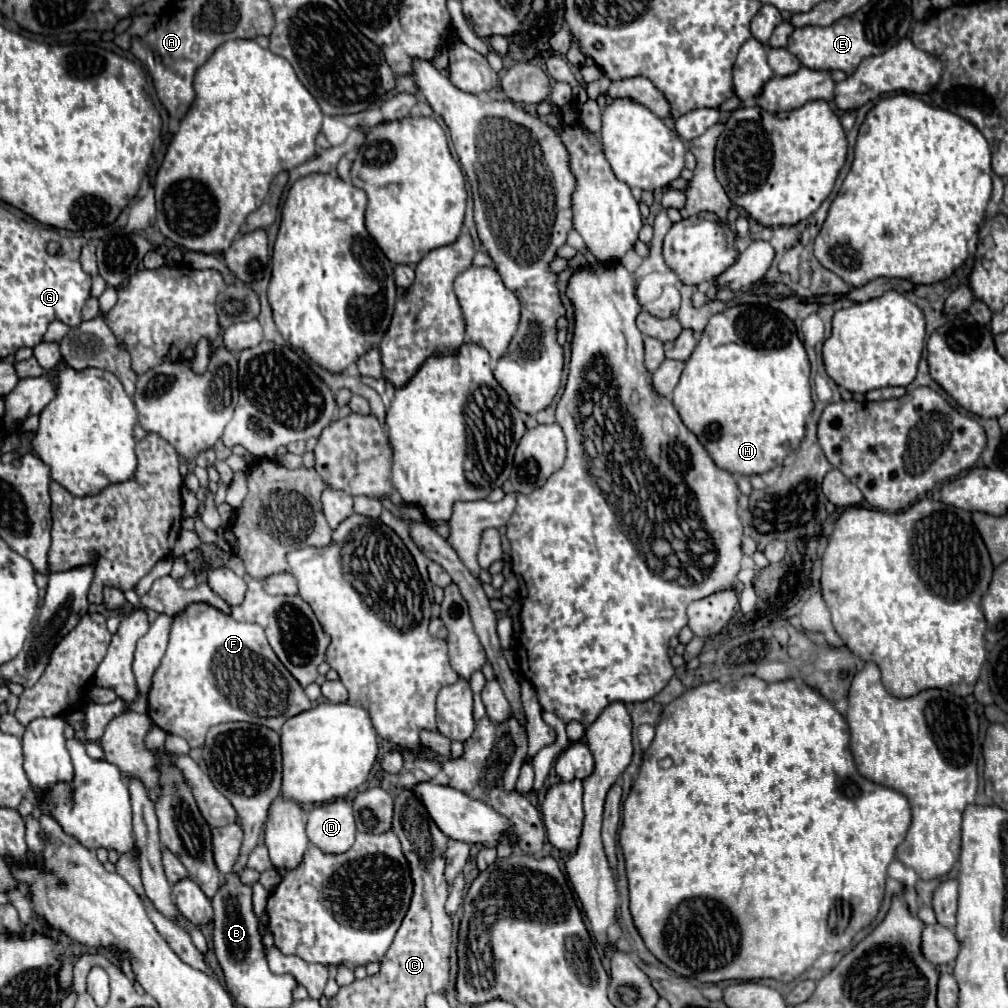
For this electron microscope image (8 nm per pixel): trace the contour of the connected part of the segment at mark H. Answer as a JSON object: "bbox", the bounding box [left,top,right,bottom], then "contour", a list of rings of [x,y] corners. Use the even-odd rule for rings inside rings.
{"bbox":[673,304,813,474],"contour":[[[739,304],[711,316],[697,348],[685,362],[681,380],[673,390],[673,404],[683,424],[701,440],[715,464],[731,474],[763,474],[783,464],[791,442],[801,442],[805,420],[813,410],[809,388],[809,358],[795,324],[779,310],[761,304]]]}

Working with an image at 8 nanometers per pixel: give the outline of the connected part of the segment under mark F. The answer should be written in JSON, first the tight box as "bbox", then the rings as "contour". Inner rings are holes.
{"bbox":[147,602,311,748],"contour":[[[205,602],[191,604],[173,618],[169,646],[161,660],[161,666],[153,674],[153,684],[147,698],[149,718],[153,724],[157,724],[167,734],[185,738],[191,748],[201,748],[205,744],[207,730],[221,722],[243,720],[279,732],[285,720],[311,708],[311,700],[305,696],[301,684],[271,650],[265,638],[265,630],[259,624],[237,622]]]}

